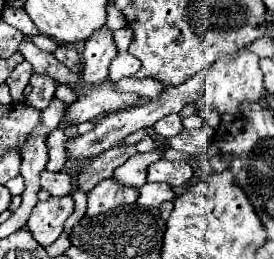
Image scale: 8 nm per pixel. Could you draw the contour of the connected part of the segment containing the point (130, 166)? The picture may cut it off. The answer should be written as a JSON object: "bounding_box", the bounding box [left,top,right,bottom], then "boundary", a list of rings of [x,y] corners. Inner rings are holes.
{"bounding_box":[114,137,166,187],"boundary":[[[154,137],[156,149],[148,151],[148,153],[136,153],[134,157],[130,157],[122,167],[118,167],[114,171],[114,177],[124,183],[124,185],[132,185],[132,187],[142,187],[146,183],[146,171],[148,165],[156,163],[158,159],[162,159],[162,153],[166,149],[166,141],[164,137]]]}

